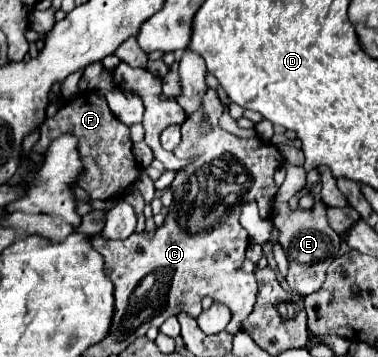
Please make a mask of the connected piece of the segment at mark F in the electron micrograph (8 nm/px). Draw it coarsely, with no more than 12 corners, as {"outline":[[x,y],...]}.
{"outline":[[79,93],[41,127],[45,153],[61,133],[79,139],[77,179],[111,199],[137,177],[129,129],[105,99]]}

